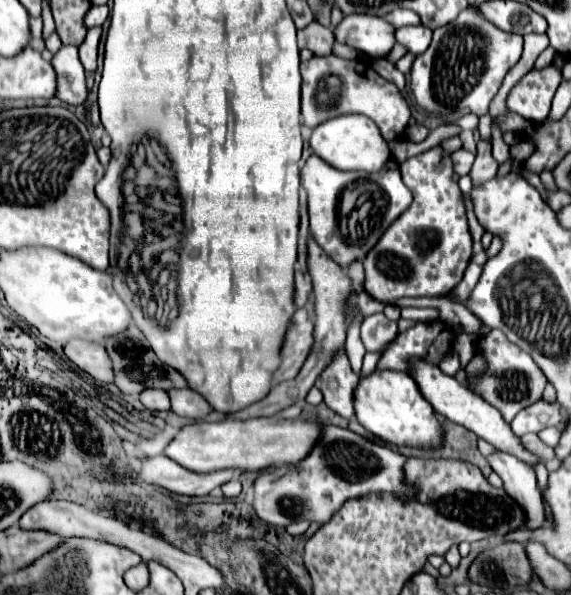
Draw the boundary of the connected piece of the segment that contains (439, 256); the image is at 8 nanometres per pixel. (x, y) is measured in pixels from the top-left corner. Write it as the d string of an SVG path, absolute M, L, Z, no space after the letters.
M442 147L424 151L402 165L412 203L364 257L364 289L372 299L388 305L402 297L440 297L460 283L472 257L472 237L462 193L452 175L450 153Z

